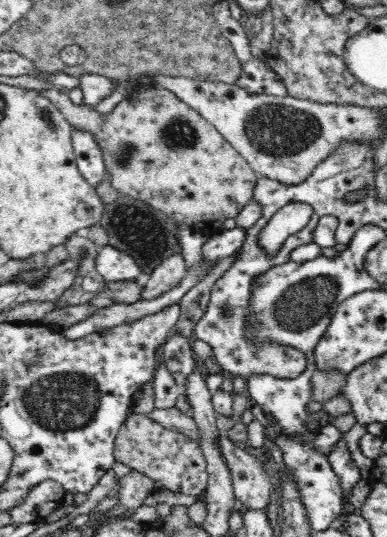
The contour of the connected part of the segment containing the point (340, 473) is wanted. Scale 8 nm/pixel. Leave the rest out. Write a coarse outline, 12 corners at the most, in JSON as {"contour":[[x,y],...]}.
{"contour":[[346,443],[332,446],[327,459],[340,479],[344,503],[362,473]]}

